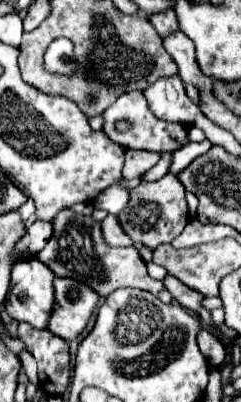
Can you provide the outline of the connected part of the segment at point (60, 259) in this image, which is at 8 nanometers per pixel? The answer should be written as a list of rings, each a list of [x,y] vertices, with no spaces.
[[[60,211],[54,217],[54,235],[48,245],[38,253],[38,259],[48,265],[56,277],[72,277],[88,283],[98,291],[100,297],[108,297],[112,291],[120,287],[138,287],[154,293],[162,303],[170,303],[172,295],[164,287],[162,281],[156,281],[148,275],[146,263],[138,259],[138,251],[134,247],[106,247],[102,243],[100,223],[86,215],[76,215],[74,211]]]

